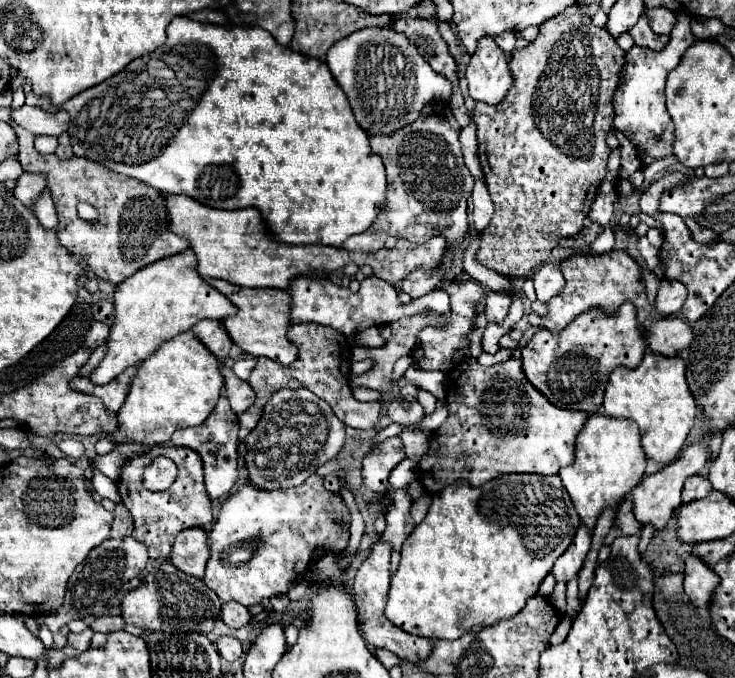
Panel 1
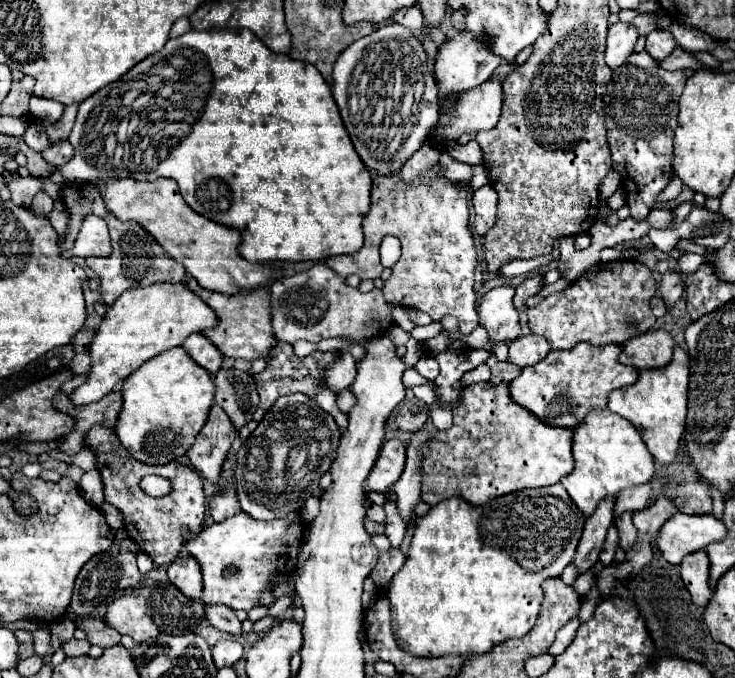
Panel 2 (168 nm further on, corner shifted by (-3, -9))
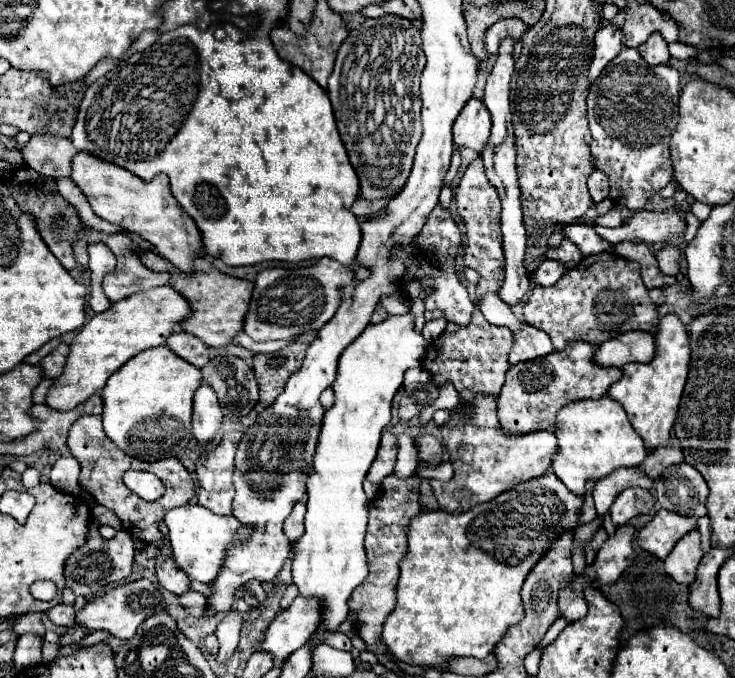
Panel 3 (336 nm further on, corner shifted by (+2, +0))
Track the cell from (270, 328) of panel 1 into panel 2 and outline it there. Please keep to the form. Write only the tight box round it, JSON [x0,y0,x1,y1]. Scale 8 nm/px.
[185,275,275,361]

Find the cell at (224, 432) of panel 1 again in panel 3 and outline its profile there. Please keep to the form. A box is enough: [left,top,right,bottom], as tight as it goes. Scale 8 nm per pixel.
[192,384,222,444]

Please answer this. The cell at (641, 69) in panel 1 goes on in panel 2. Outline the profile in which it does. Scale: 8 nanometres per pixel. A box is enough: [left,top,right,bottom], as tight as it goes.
[605,51,687,221]

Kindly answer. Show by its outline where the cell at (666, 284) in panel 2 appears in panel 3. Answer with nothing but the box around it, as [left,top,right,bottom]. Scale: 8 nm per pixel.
[656,244,680,276]

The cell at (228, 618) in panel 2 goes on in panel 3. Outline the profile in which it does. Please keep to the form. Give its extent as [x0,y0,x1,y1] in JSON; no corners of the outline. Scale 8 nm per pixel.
[178,590,206,618]

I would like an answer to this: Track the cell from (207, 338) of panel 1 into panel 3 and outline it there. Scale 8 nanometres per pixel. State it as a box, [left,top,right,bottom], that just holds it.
[166,332,208,368]

